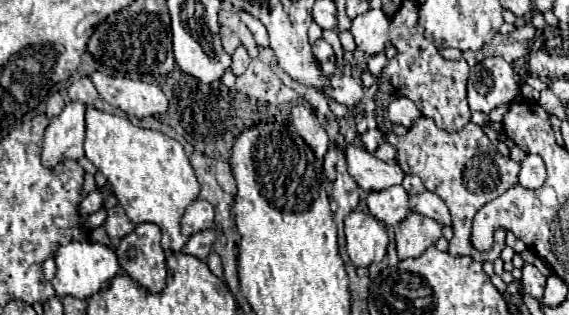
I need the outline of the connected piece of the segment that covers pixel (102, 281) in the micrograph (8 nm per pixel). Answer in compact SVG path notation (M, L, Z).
M72 241L56 251L54 261L56 261L56 275L52 279L52 285L58 297L72 295L78 299L88 299L96 291L108 287L120 271L120 263L114 249L94 241Z

